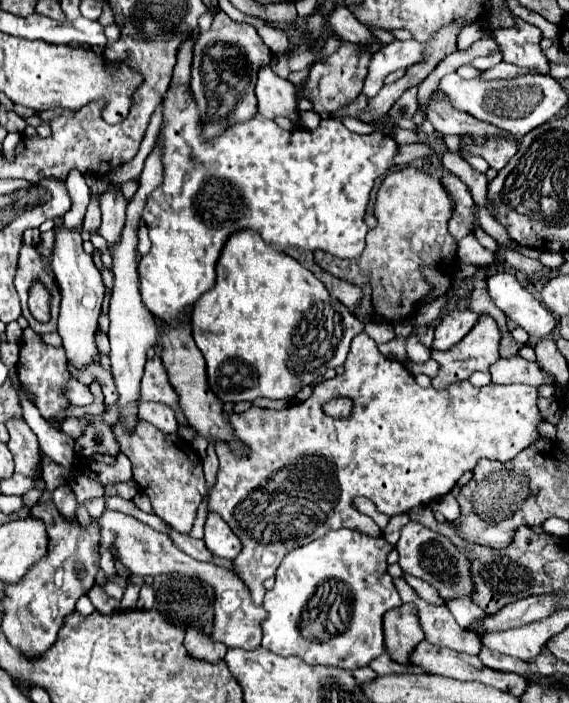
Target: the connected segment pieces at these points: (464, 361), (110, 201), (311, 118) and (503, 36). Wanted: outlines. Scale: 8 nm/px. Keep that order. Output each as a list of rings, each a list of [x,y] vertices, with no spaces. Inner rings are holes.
[[[481,316],[481,322],[477,322],[477,326],[473,326],[473,330],[457,346],[453,346],[447,352],[431,350],[431,358],[439,364],[439,372],[433,378],[433,388],[441,390],[457,380],[469,378],[473,372],[487,372],[489,366],[499,360],[499,336],[501,332],[497,330],[495,320],[489,316]]]
[[[117,184],[109,186],[109,190],[101,196],[101,226],[97,228],[97,234],[107,240],[107,246],[113,248],[123,232],[125,226],[125,208],[127,200],[117,192]]]
[[[315,111],[299,112],[301,125],[307,130],[315,130],[321,121],[321,117]]]
[[[519,20],[517,26],[509,30],[497,30],[495,40],[503,54],[503,62],[515,64],[519,68],[531,68],[539,74],[549,74],[547,58],[543,56],[539,42],[541,42],[541,30]]]

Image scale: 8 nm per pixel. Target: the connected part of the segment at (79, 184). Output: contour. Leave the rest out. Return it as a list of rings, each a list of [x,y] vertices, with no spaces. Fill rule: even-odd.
[[[77,170],[69,173],[65,184],[72,200],[72,206],[63,216],[63,224],[67,228],[75,228],[75,226],[83,224],[83,216],[90,203],[90,188],[86,184],[84,176]]]

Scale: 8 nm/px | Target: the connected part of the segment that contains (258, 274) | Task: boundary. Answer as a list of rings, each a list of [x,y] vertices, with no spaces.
[[[249,230],[233,234],[227,240],[217,262],[217,284],[197,300],[191,326],[195,344],[207,362],[209,388],[223,404],[255,398],[293,398],[329,368],[341,366],[353,336],[365,328],[339,300],[329,296],[325,286],[307,268],[291,256],[277,252],[257,232]]]

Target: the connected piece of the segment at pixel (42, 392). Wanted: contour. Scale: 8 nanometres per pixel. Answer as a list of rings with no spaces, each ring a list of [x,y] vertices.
[[[25,328],[23,338],[21,338],[17,374],[19,374],[19,380],[25,384],[25,388],[29,388],[37,396],[35,406],[39,408],[43,418],[53,418],[53,416],[61,418],[63,416],[65,408],[69,406],[69,402],[65,402],[63,390],[65,390],[65,382],[71,378],[67,372],[67,356],[65,356],[63,346],[49,346],[31,328]]]

